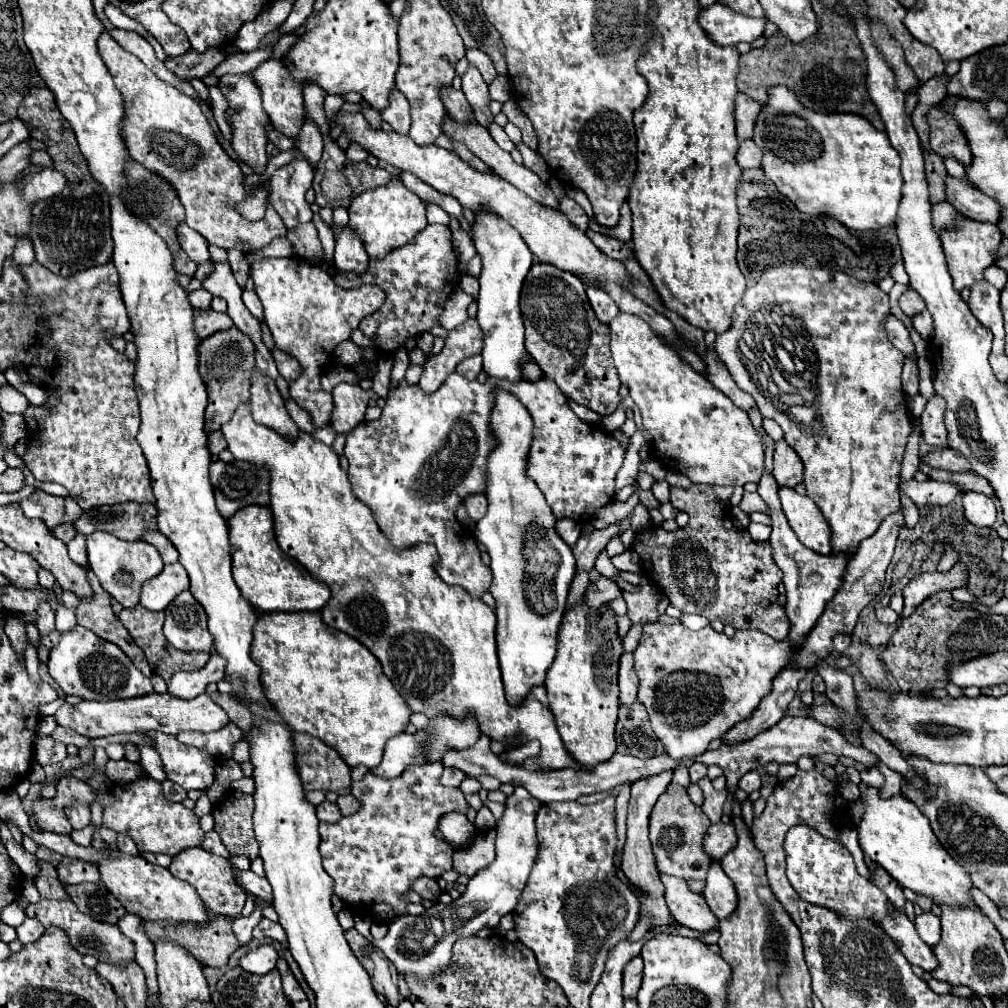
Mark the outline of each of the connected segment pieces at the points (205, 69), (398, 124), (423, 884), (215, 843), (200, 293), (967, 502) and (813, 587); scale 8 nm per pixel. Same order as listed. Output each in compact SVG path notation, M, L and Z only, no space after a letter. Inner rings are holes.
M211 47L203 53L197 53L195 49L189 49L183 55L173 57L173 61L167 61L167 67L171 67L171 71L175 75L179 75L181 79L189 79L189 77L207 77L213 73L213 69L225 61L227 53L223 49ZM177 59L177 61L175 61Z
M395 89L389 97L389 107L381 111L381 117L385 123L393 127L397 133L407 133L411 127L411 115L409 115L409 101Z
M417 879L417 883L413 883L413 887L425 901L433 901L441 895L437 879Z
M207 833L207 835L205 835L205 843L201 843L201 847L203 847L205 851L211 851L211 853L215 853L215 855L229 857L229 851L227 851L227 847L223 845L223 841L221 841L221 837L219 837L217 833Z
M205 289L195 290L188 297L194 308L202 310L210 309L211 300L213 299L213 295L209 291L205 291Z
M965 491L963 493L963 509L965 509L965 517L973 525L993 527L997 509L995 509L995 503L991 497L987 497L983 493L975 493L975 491Z
M763 469L761 479L757 481L757 493L761 495L761 499L767 503L769 507L769 517L771 517L771 549L773 549L773 559L777 563L777 567L783 571L783 585L787 591L787 599L785 603L785 611L787 617L791 621L791 631L789 631L789 639L793 643L805 641L805 637L811 633L811 629L815 627L819 615L823 613L825 605L833 599L833 595L839 591L841 583L843 583L843 575L845 575L845 567L849 561L847 553L837 553L837 555L817 555L815 551L811 551L809 547L805 547L797 535L793 533L793 529L789 527L783 509L779 505L779 485L775 481L775 477Z

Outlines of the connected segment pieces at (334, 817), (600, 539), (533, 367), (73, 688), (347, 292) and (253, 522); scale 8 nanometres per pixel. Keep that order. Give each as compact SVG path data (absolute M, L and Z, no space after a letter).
M325 801L321 805L317 805L317 817L319 821L329 821L329 823L335 823L341 819L341 811L337 807L337 803L331 803L331 801Z
M617 521L617 523L613 523L605 529L599 529L599 531L595 529L593 533L579 537L579 541L573 545L573 553L575 553L575 559L577 559L577 569L591 571L597 555L605 549L605 545L611 537L619 535L619 531L621 531L621 521Z
M532 360L527 361L522 369L522 378L535 382L541 377L543 377L543 372L540 367Z
M75 625L73 629L61 633L59 643L49 653L47 667L49 675L65 691L65 695L77 695L89 701L127 699L153 691L149 677L145 677L115 643L97 637L93 631L81 625Z
M263 257L263 259L253 261L251 263L251 279L255 283L255 293L259 295L259 299L263 303L265 323L273 333L277 349L293 355L303 365L303 375L309 379L309 381L291 381L289 383L291 385L291 397L299 407L311 411L315 425L321 427L331 419L333 397L331 397L331 393L321 389L319 377L321 377L323 369L327 369L327 365L333 363L335 347L341 341L351 337L351 331L357 329L357 325L361 323L363 317L369 317L369 315L373 315L375 311L379 311L383 307L385 291L377 285L371 285L371 283L367 283L367 285L363 283L357 289L339 289L333 283L329 271L323 265L312 265L307 261L297 261L297 259L291 259L291 257L285 257L285 259Z
M243 507L229 523L233 547L233 579L243 595L261 613L269 611L321 611L329 601L329 587L303 565L285 555L275 543L274 521L269 507Z

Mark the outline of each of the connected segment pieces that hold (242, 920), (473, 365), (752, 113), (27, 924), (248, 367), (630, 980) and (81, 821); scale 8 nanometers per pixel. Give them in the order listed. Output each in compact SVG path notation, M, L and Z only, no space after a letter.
M257 899L257 905L255 905L255 909L253 909L253 913L249 915L249 917L243 917L243 915L239 915L235 921L233 921L233 933L237 935L237 939L241 939L241 943L243 945L247 945L249 941L251 941L251 931L253 931L253 927L263 919L263 907L267 907L267 905L271 905L269 901L265 901L265 899Z
M475 355L475 357L469 357L469 359L461 361L461 363L457 365L457 369L455 369L455 371L457 371L459 375L467 377L469 381L475 381L475 379L477 379L477 375L481 373L481 369L483 369L481 355Z
M739 93L735 99L735 121L737 121L737 140L739 143L753 139L755 121L761 113L763 105L759 101L749 99L745 93Z
M25 919L19 927L17 927L17 939L23 943L23 945L27 945L27 943L31 943L31 941L37 941L41 935L43 935L43 931L45 931L45 927L41 925L41 923L37 923L37 919Z
M237 327L229 331L221 331L211 335L209 339L199 343L199 371L205 379L207 393L209 393L209 407L205 411L205 427L207 433L217 431L225 425L239 403L249 401L249 387L251 387L251 371L255 367L255 347L247 335L243 335Z
M637 957L633 963L627 963L625 975L623 975L623 995L625 997L637 997L637 991L641 987L641 977L643 977L643 959Z
M75 801L65 807L65 817L73 825L73 829L83 829L91 823L91 809L89 809L89 805Z

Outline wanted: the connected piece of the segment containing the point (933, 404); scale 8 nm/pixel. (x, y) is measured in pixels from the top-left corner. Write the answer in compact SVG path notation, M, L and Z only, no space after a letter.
M935 395L927 401L927 407L921 415L921 427L923 427L923 441L931 447L945 447L947 445L947 429L943 423L943 411L945 411L945 399Z

